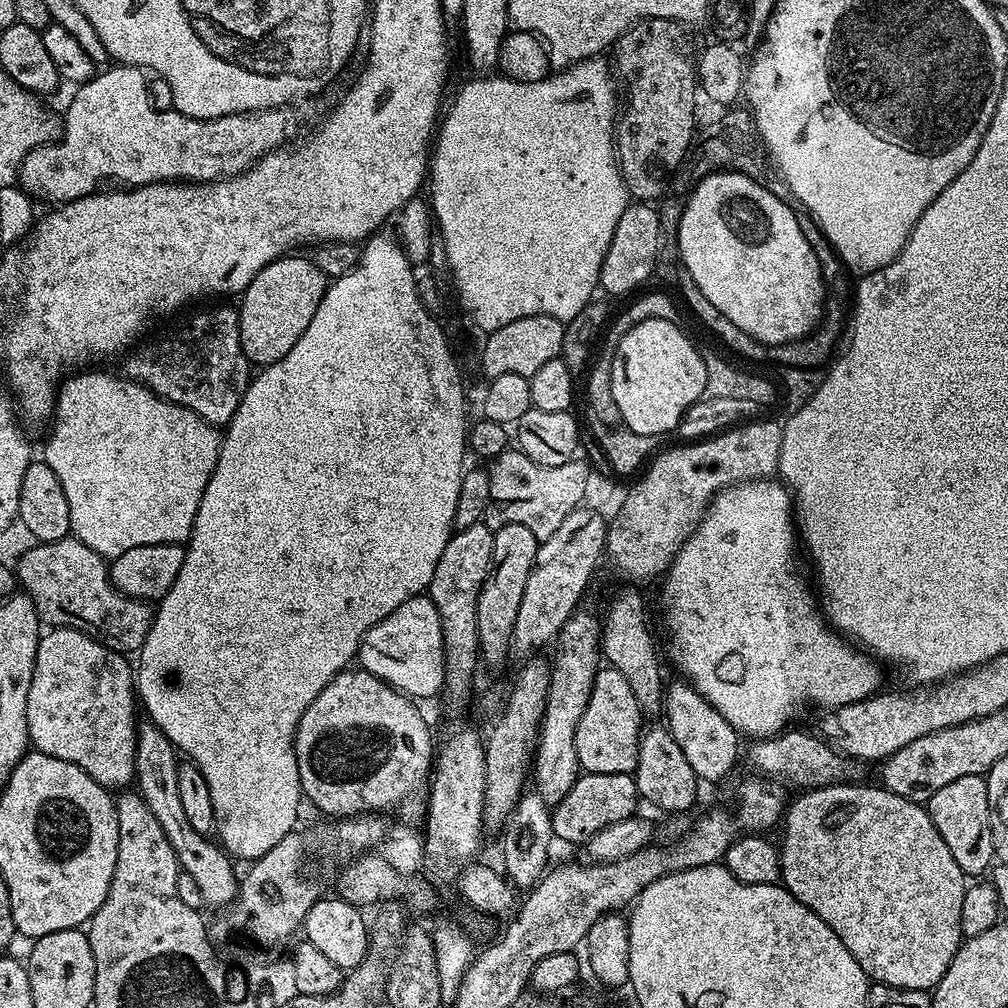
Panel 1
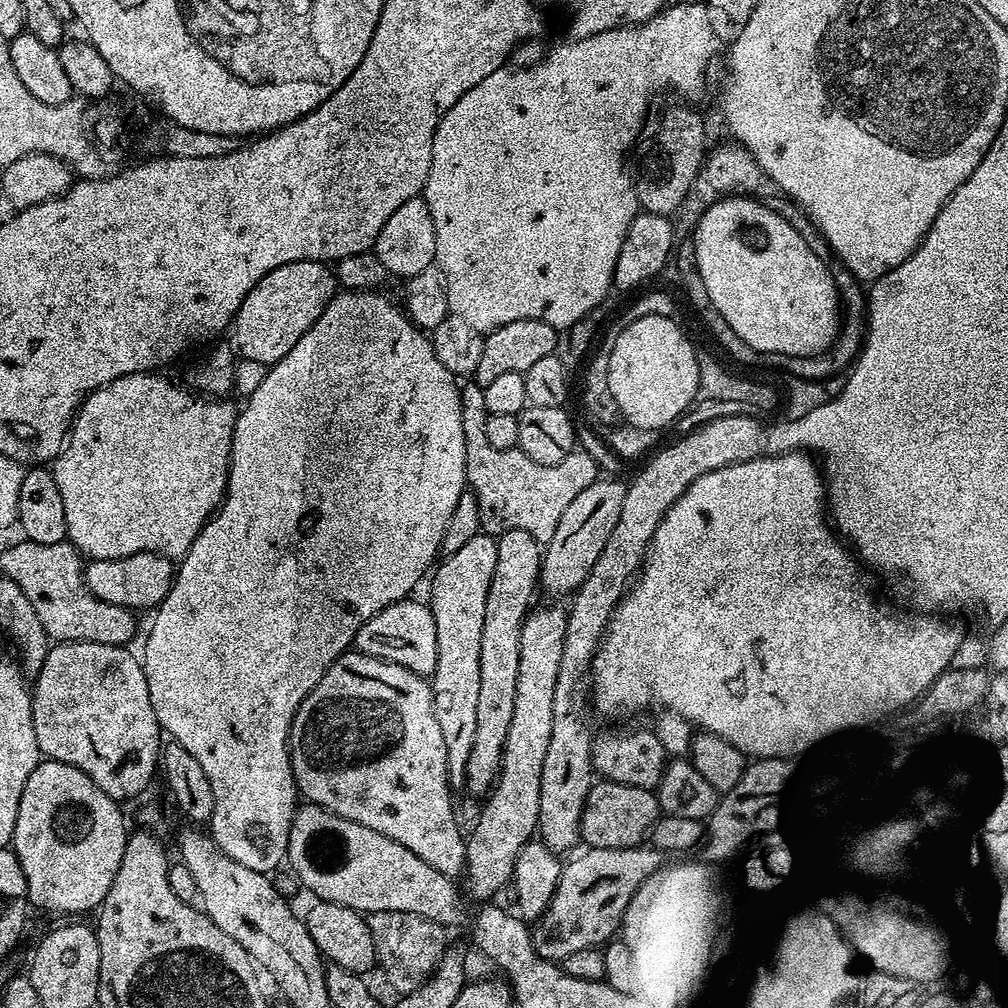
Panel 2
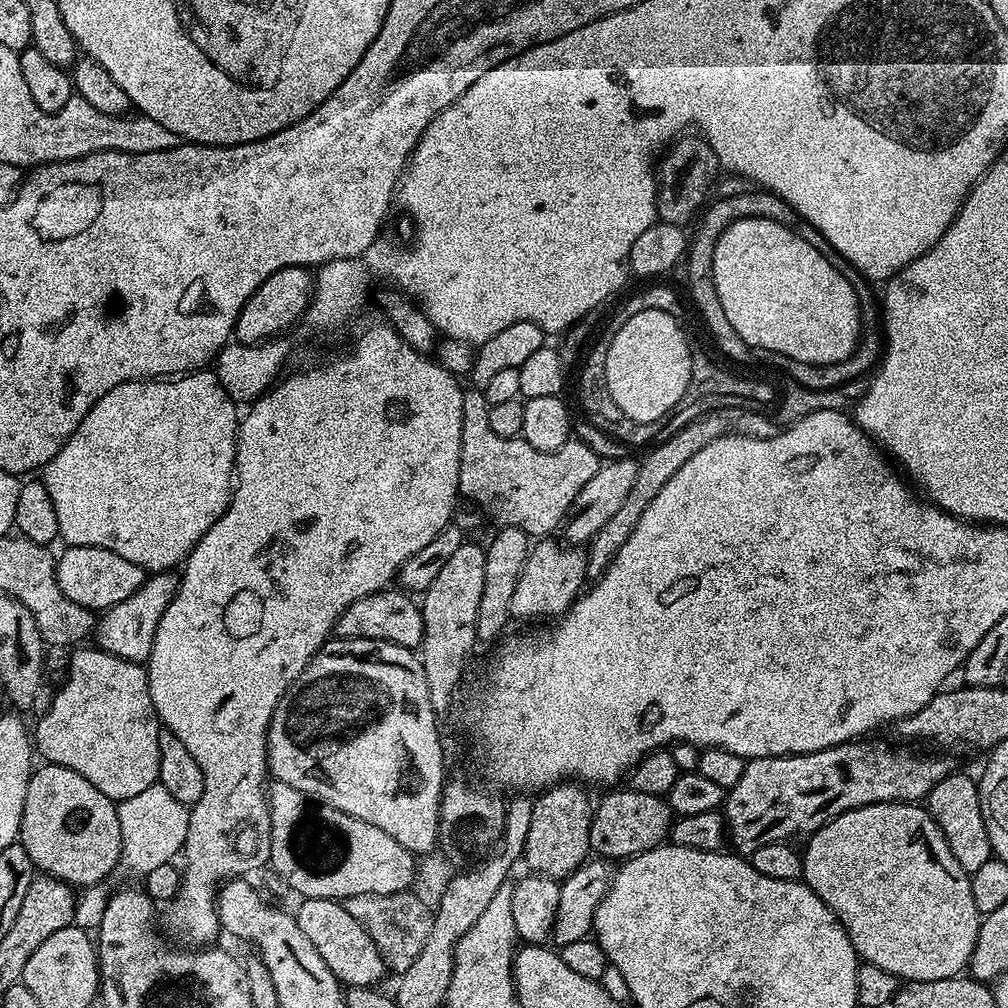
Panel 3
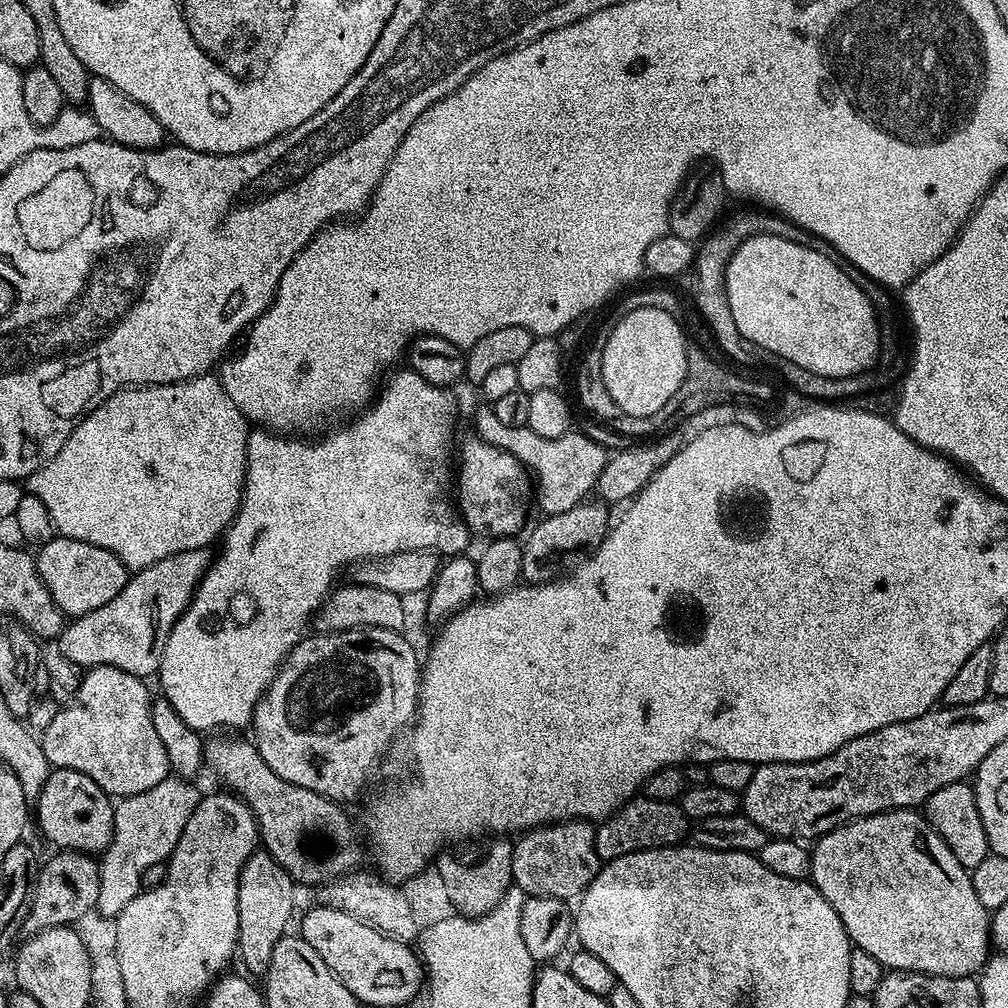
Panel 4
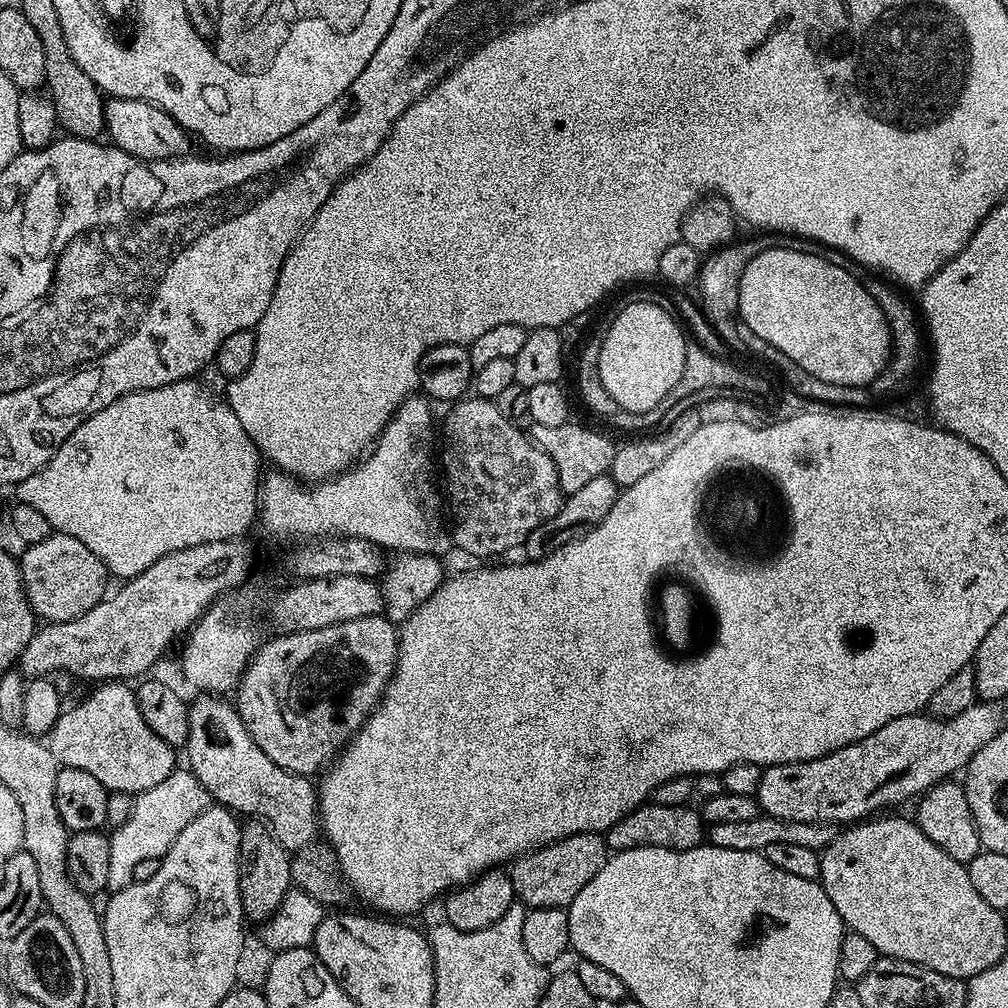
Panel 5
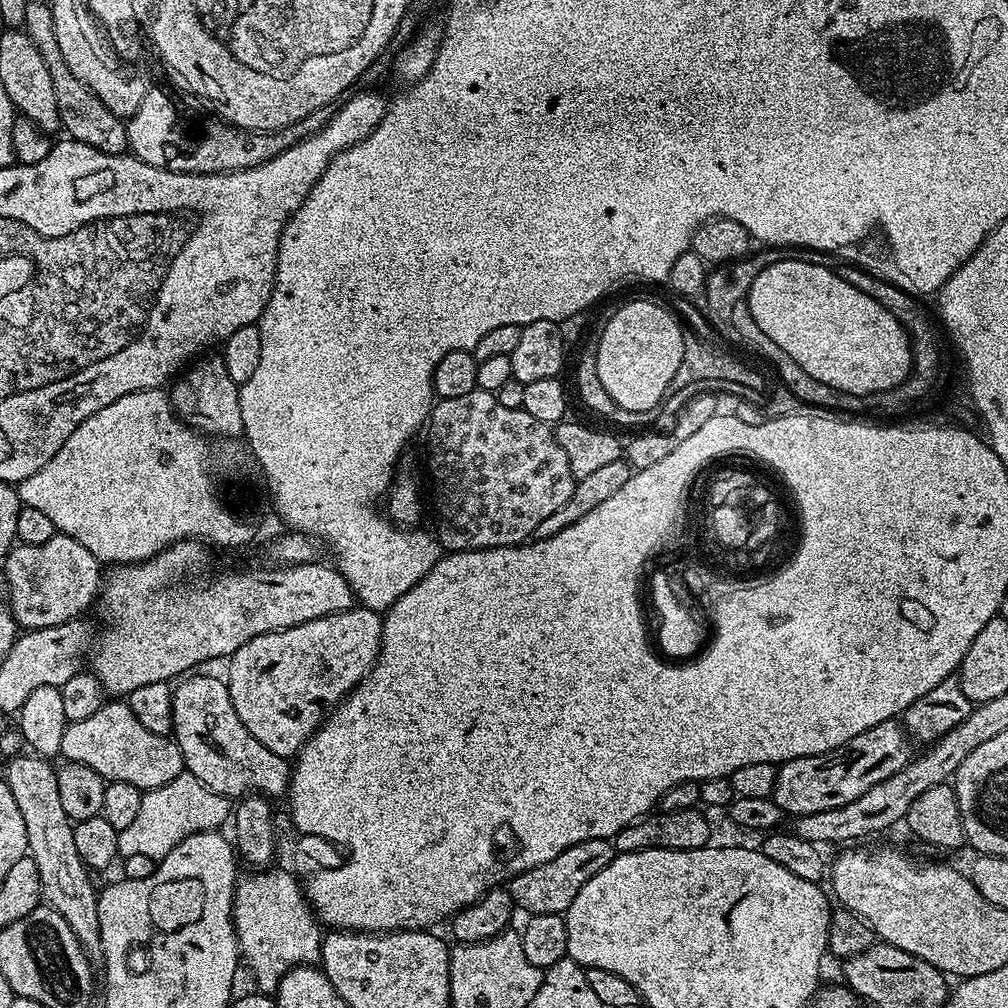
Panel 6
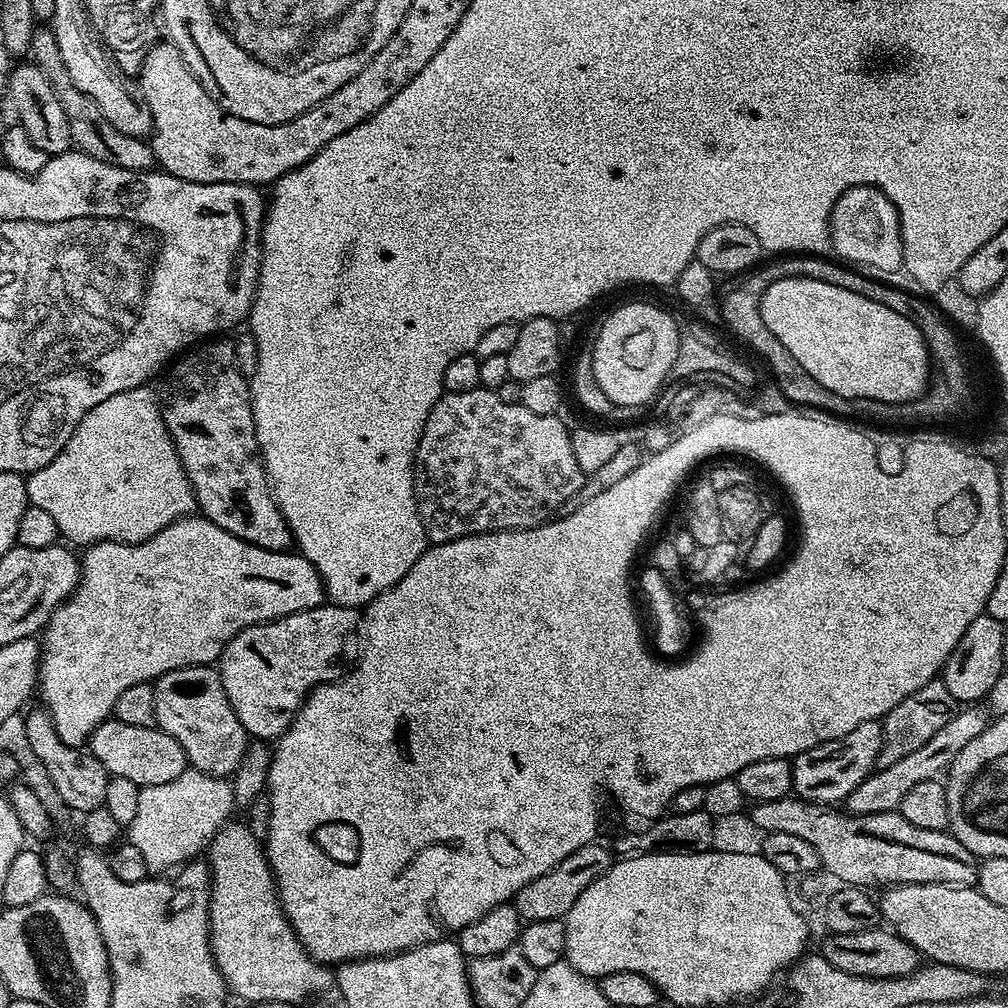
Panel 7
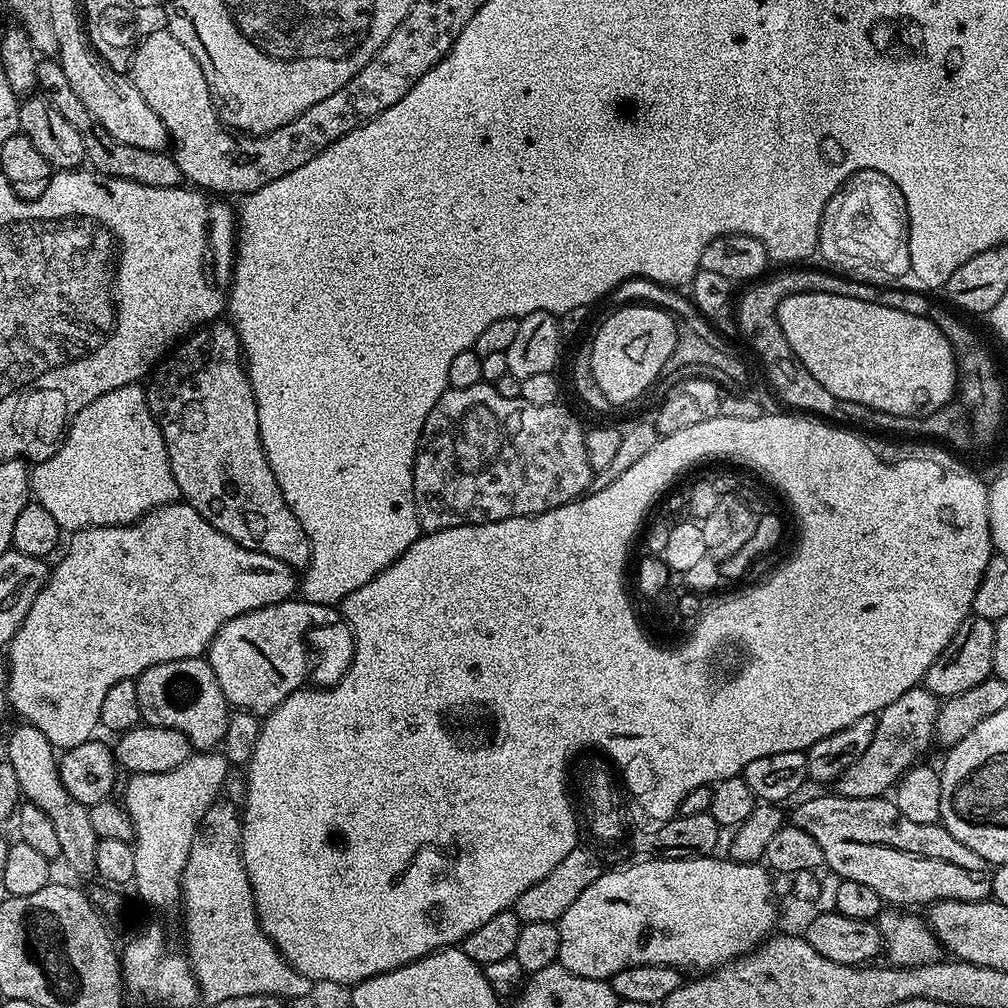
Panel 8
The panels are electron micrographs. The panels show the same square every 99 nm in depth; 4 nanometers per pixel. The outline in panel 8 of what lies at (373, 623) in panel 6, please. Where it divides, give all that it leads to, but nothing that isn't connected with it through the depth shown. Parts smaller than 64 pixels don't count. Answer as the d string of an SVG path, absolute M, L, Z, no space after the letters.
M293 598L226 622L208 647L206 659L229 705L236 710L251 712L257 718L267 716L287 696L305 687L310 676L310 631L339 624L341 620L341 613L331 604Z

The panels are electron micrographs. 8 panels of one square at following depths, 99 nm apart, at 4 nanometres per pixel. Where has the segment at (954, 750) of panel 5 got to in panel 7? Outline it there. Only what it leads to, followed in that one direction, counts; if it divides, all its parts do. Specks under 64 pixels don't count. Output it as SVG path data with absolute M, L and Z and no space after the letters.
M871 720L862 722L862 726L854 726L854 730L842 738L822 742L798 754L792 760L792 792L799 799L815 804L839 805L865 778L876 771L883 741L883 723Z

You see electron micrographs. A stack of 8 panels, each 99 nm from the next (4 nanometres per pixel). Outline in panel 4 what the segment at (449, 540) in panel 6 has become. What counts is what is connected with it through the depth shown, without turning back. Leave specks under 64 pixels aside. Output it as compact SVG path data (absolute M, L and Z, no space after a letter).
M471 439L458 448L458 479L454 484L454 500L460 519L477 537L515 537L523 533L529 523L528 503L531 505L534 500L530 473L518 458L514 458L514 454L487 444L485 440Z

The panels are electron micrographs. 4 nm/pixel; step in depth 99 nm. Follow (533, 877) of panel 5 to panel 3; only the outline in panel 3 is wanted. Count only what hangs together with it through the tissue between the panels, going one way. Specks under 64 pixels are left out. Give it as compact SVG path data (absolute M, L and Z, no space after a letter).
M561 782L552 788L545 788L532 800L530 830L526 834L523 863L528 863L527 871L537 876L551 876L563 881L574 870L578 870L592 852L590 846L590 822L593 801L588 801L585 789L576 782Z

